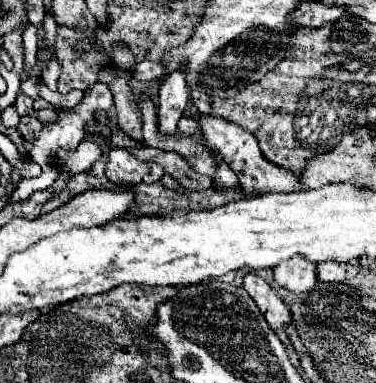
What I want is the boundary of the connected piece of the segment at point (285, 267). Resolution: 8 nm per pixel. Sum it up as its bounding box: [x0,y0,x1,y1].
[274,256,318,294]

